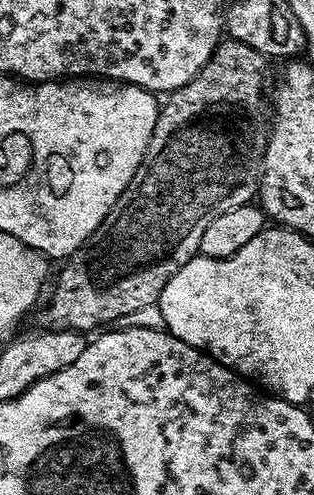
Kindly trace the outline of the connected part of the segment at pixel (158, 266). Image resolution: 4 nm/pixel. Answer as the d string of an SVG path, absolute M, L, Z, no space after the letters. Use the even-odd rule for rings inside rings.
M220 40L213 55L205 63L205 67L201 67L197 76L189 79L189 83L185 83L185 87L176 89L162 102L157 115L157 123L153 127L153 135L149 139L149 147L144 151L141 163L137 167L129 187L125 187L125 191L117 199L117 203L113 203L109 215L105 215L105 219L99 224L97 231L93 231L93 235L89 235L85 244L62 262L63 270L60 271L59 278L55 281L51 302L44 307L43 314L39 317L38 324L42 328L76 329L78 333L87 333L92 331L91 329L97 328L98 325L107 325L110 321L111 324L118 323L125 315L133 315L133 311L141 311L141 307L156 304L161 291L165 291L165 283L169 283L169 279L173 279L173 275L177 275L177 271L181 267L185 267L185 263L192 261L199 253L201 234L209 228L209 223L213 223L213 219L217 219L217 215L225 215L225 211L233 211L233 207L250 205L256 200L261 184L263 153L269 144L269 93L268 90L267 93L263 90L267 85L267 65L269 65L268 58L253 51L253 47L245 47L245 43L240 41Z

